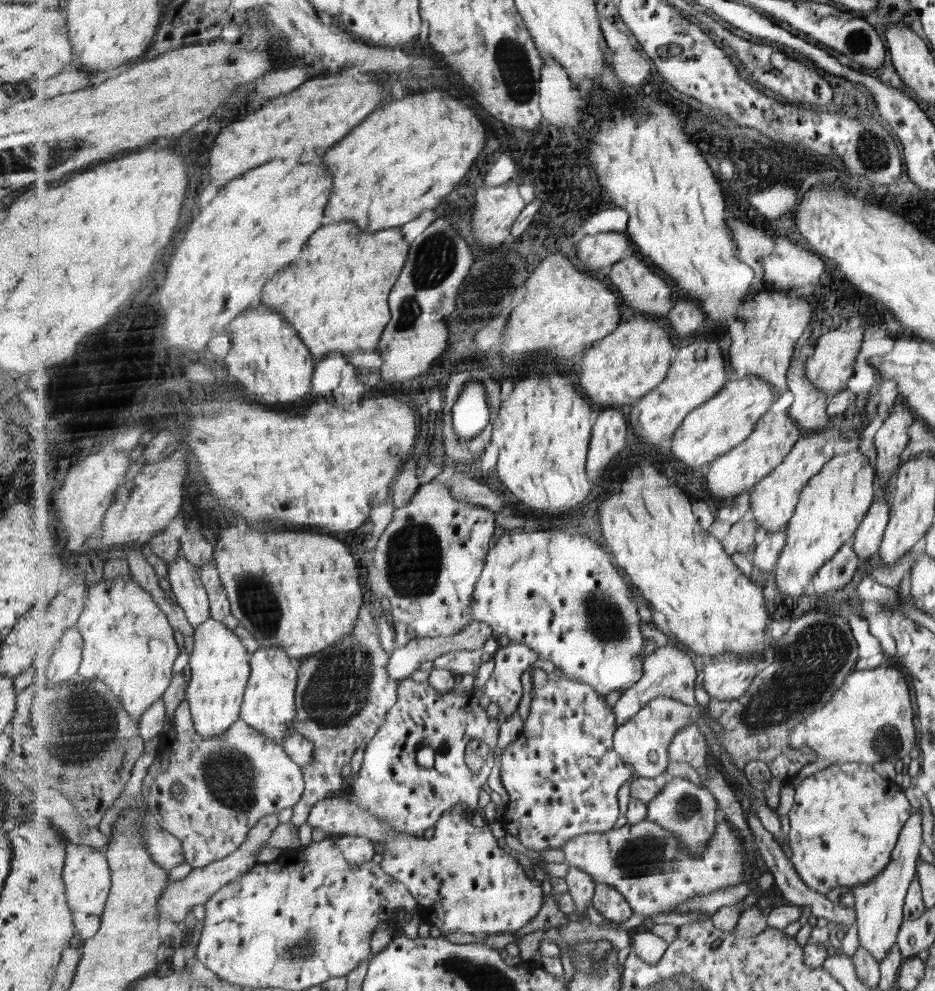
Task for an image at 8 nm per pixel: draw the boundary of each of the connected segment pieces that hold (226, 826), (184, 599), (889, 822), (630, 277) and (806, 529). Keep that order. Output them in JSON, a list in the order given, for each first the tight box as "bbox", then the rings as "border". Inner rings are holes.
[{"bbox":[141,698,305,868],"border":[[[186,698],[177,707],[173,725],[161,738],[159,749],[143,777],[141,793],[149,804],[150,815],[183,842],[186,862],[191,867],[201,868],[238,851],[251,835],[251,829],[262,819],[295,806],[305,792],[303,776],[302,766],[290,757],[283,744],[271,740],[246,720],[240,718],[225,734],[212,739],[199,734]],[[176,784],[183,787],[182,798],[171,793]]]},{"bbox":[167,548,212,628],"border":[[[181,548],[179,556],[174,560],[174,563],[169,564],[169,576],[167,577],[170,584],[175,602],[184,610],[189,622],[197,628],[203,622],[212,617],[210,609],[210,596],[206,586],[202,581],[201,570],[195,563],[192,563]]]},{"bbox":[787,764,910,894],"border":[[[872,764],[830,765],[796,784],[795,805],[787,821],[788,851],[796,871],[814,891],[827,894],[837,886],[857,888],[873,880],[890,862],[890,853],[908,819],[910,809],[905,796],[881,778]]]},{"bbox":[607,251,675,318],"border":[[[634,251],[615,264],[607,278],[613,291],[619,294],[623,308],[637,310],[640,314],[653,316],[653,318],[660,318],[667,317],[675,306],[671,282],[661,272],[651,268],[641,254],[634,254]]]},{"bbox":[775,450,876,601],"border":[[[853,450],[848,454],[839,455],[832,459],[823,470],[815,475],[810,483],[803,489],[801,499],[793,518],[788,523],[788,541],[781,553],[776,567],[775,580],[781,594],[785,592],[789,599],[796,601],[809,582],[812,582],[818,570],[847,542],[851,542],[858,531],[863,518],[867,516],[873,500],[875,500],[875,476],[876,468],[871,460],[861,452]]]}]

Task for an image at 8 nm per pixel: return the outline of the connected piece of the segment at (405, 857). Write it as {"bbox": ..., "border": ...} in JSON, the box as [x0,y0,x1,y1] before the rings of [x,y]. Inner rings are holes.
{"bbox":[307,796,548,936],"border":[[[330,796],[311,809],[307,824],[320,828],[327,837],[348,835],[381,843],[387,849],[382,867],[416,896],[421,920],[437,927],[445,936],[456,932],[513,933],[539,914],[547,894],[548,881],[533,879],[521,862],[502,850],[502,840],[493,836],[489,824],[473,826],[464,806],[445,813],[430,840],[399,834],[397,827],[383,824],[356,800]]]}

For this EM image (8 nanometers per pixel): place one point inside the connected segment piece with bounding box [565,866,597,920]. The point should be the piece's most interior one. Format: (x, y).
(581, 885)

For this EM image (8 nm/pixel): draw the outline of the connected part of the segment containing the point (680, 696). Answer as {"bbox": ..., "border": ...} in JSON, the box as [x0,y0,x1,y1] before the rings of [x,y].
{"bbox":[613,643,701,726],"border":[[[670,643],[657,647],[644,660],[644,675],[637,684],[624,691],[613,710],[618,716],[618,726],[624,725],[631,720],[635,714],[645,708],[645,705],[651,700],[659,697],[669,697],[684,702],[685,704],[697,707],[697,698],[695,698],[695,682],[701,674],[693,664],[693,658],[679,646],[673,646]]]}

